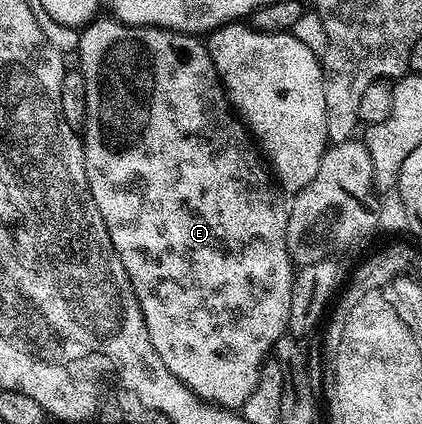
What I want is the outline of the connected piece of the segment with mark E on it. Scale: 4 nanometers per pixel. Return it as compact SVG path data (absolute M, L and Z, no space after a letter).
M112 18L101 19L94 19L80 29L81 41L77 44L77 52L81 55L79 69L86 82L87 110L83 143L91 198L95 198L99 214L103 214L103 222L123 262L123 270L127 270L127 278L131 278L131 286L143 310L151 346L155 346L155 354L159 354L163 366L167 366L175 378L179 378L202 399L222 406L239 406L251 396L261 366L272 353L273 343L286 335L289 327L295 265L285 245L285 227L289 221L286 201L281 201L282 193L275 187L274 177L262 153L255 147L249 129L235 115L225 85L217 77L209 57L208 47L202 41L200 44L196 35L172 32L170 28L141 28L138 24L122 24Z

